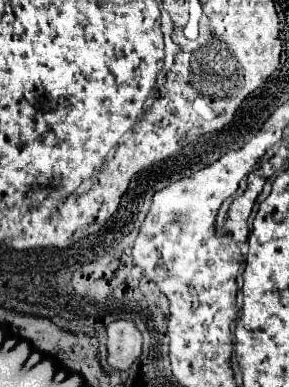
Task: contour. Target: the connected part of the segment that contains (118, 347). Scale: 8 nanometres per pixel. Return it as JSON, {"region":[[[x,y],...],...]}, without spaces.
{"region":[[[117,320],[107,326],[107,362],[115,370],[129,370],[131,364],[141,356],[141,332],[133,322]]]}

